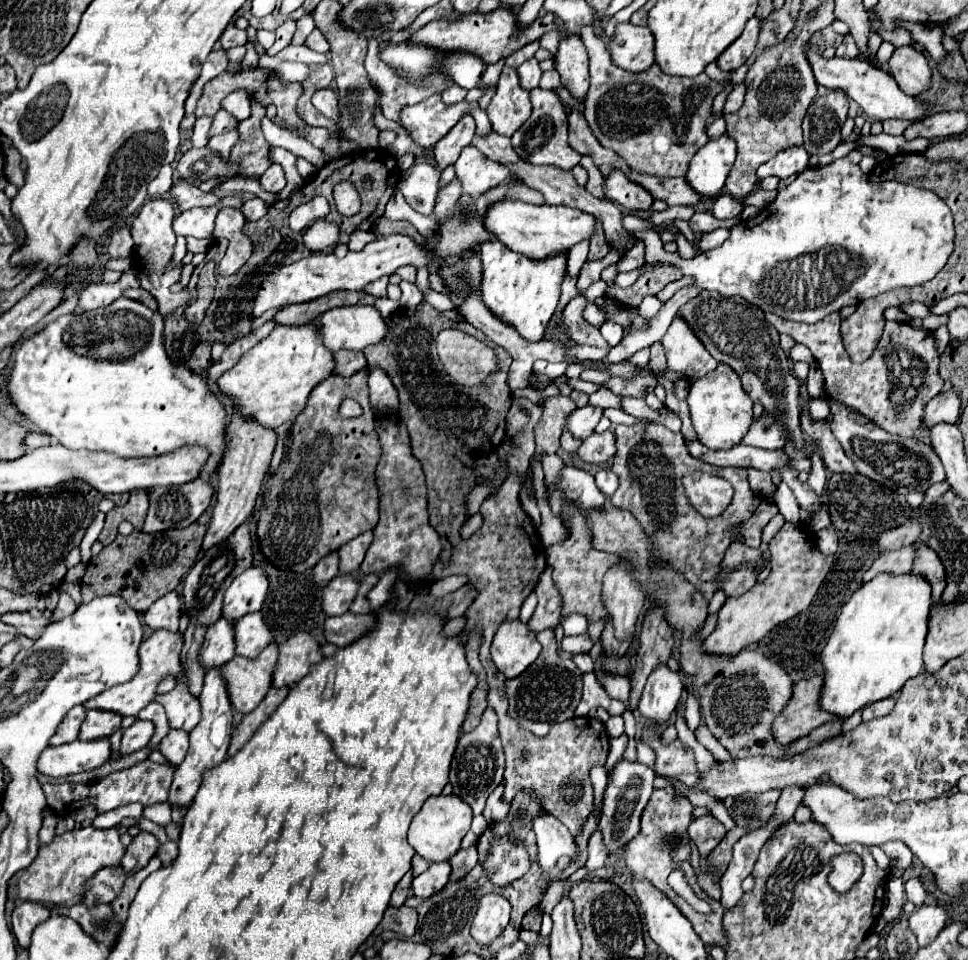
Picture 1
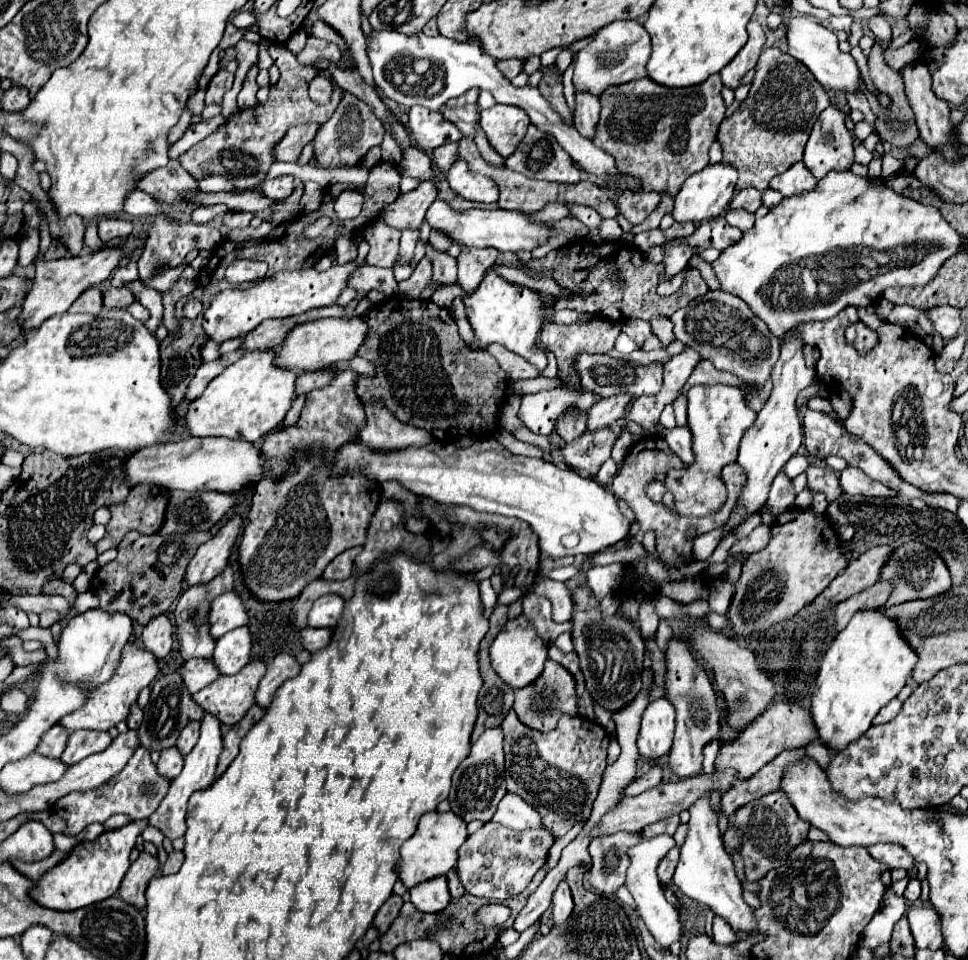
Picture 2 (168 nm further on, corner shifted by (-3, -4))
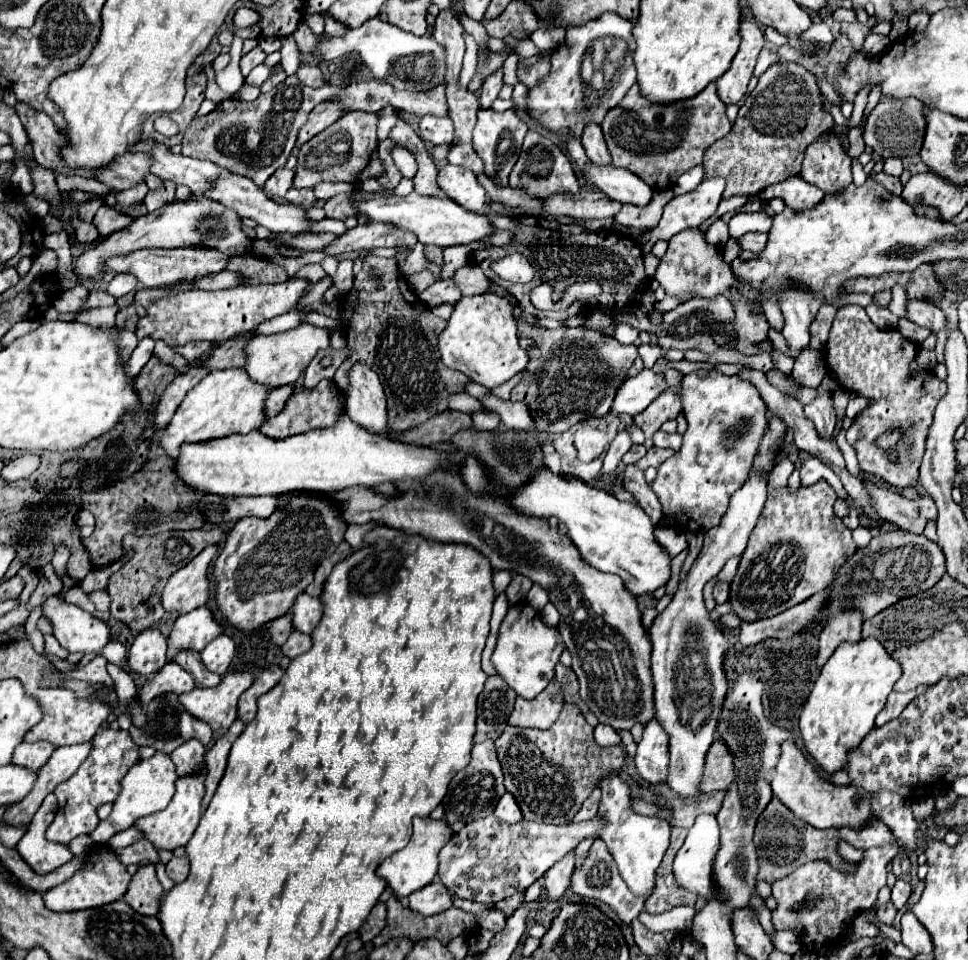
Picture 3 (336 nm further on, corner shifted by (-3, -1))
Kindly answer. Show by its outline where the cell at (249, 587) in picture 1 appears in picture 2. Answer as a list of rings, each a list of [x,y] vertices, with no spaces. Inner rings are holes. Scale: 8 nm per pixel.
[[[227,592],[227,594],[221,594],[217,600],[213,600],[207,620],[209,620],[209,632],[217,640],[229,630],[237,626],[245,626],[249,616],[243,608],[241,596],[237,596],[235,592]]]

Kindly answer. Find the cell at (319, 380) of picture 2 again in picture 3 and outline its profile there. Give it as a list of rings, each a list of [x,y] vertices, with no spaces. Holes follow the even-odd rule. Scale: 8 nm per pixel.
[[[283,385],[283,387],[277,387],[277,389],[271,389],[269,393],[269,399],[265,403],[265,411],[267,411],[267,417],[275,417],[287,403],[287,399],[295,393],[295,385]]]

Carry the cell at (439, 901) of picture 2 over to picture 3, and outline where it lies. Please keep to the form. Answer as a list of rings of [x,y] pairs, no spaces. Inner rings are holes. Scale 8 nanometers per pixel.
[[[433,881],[409,895],[409,907],[421,915],[437,915],[447,911],[451,905],[451,895],[439,881]]]

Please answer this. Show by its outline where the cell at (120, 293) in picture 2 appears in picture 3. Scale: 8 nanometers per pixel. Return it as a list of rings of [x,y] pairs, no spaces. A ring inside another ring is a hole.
[[[91,289],[89,301],[83,309],[93,309],[93,307],[109,307],[115,305],[115,297],[109,295],[105,289]]]

